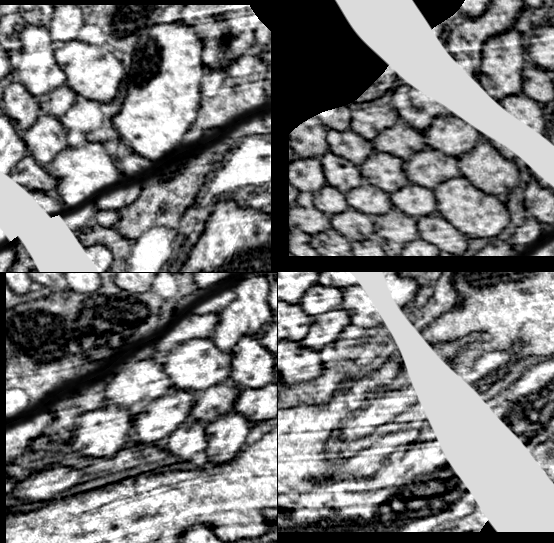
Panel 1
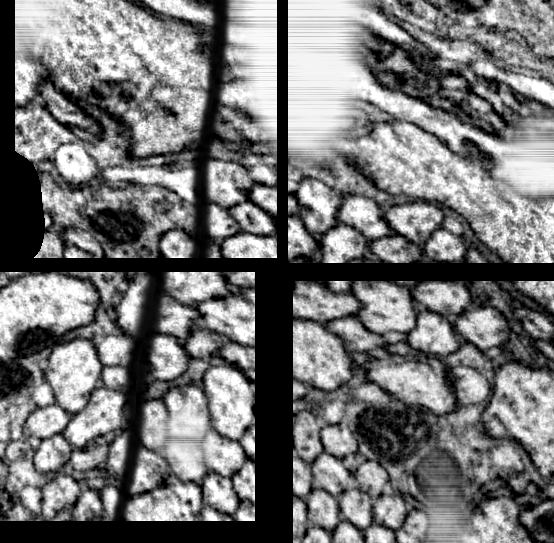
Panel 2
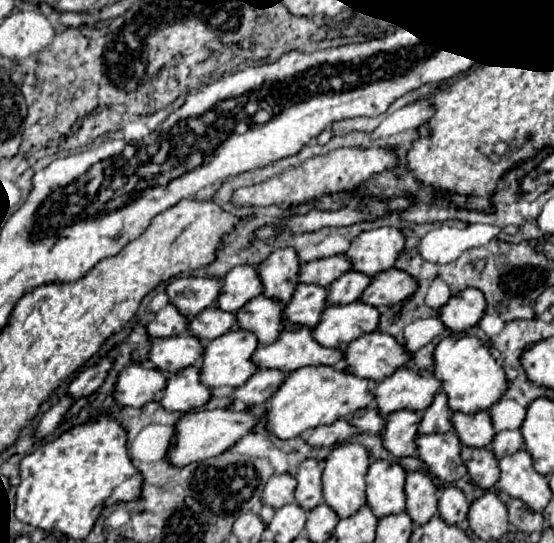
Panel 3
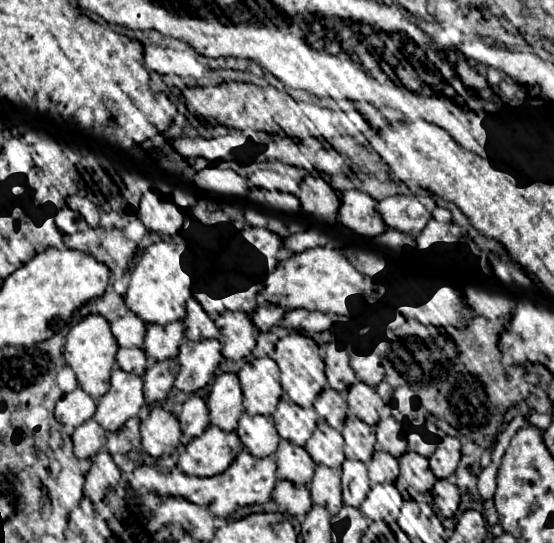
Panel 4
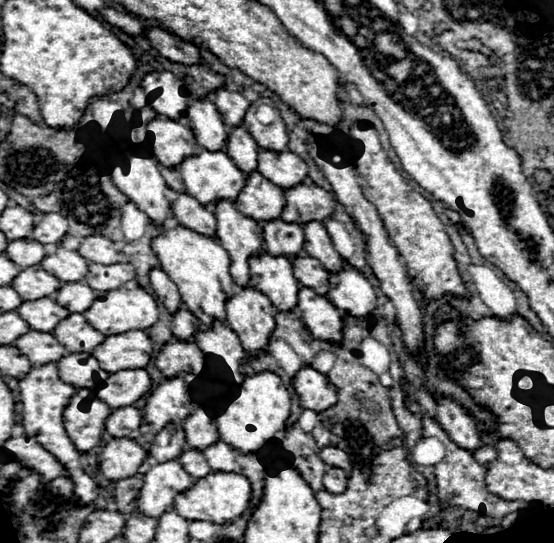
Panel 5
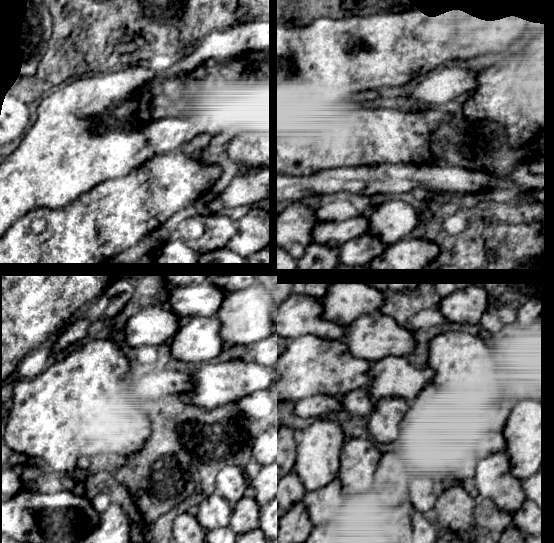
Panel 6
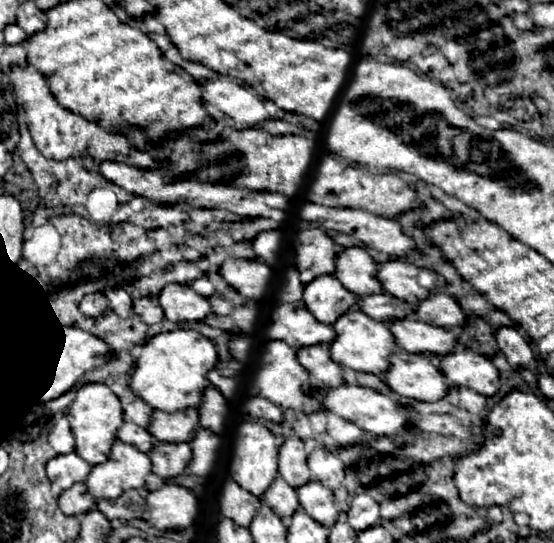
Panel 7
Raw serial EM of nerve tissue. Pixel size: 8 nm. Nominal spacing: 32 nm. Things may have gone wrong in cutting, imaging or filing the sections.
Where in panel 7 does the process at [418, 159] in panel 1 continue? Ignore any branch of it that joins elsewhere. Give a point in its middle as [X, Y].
[239, 506]

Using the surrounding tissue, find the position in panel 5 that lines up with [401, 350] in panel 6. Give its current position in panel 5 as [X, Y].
[251, 350]

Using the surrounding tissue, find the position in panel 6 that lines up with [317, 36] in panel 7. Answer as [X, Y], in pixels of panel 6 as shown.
[378, 6]

